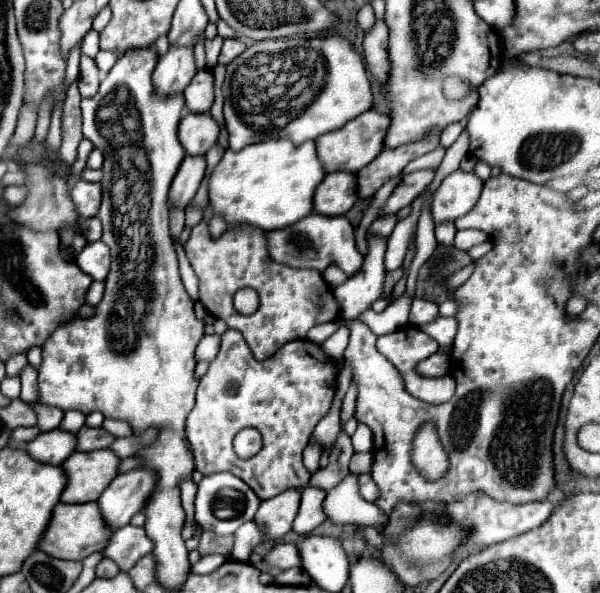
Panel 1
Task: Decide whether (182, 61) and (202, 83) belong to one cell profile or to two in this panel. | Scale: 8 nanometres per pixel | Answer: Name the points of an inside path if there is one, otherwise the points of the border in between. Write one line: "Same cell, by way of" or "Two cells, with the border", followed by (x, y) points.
Two cells, with the border (183, 93), (184, 89), (190, 84), (190, 81), (192, 81), (192, 79), (196, 76), (196, 73), (198, 73), (199, 70)

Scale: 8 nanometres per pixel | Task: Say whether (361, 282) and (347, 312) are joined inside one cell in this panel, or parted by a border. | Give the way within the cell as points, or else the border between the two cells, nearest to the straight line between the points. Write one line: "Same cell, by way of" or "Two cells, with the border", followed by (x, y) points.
Same cell, by way of (350, 298)

